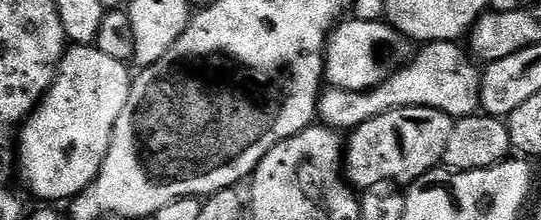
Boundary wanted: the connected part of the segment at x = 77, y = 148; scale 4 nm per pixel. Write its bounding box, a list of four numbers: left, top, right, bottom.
[16,45,132,203]

